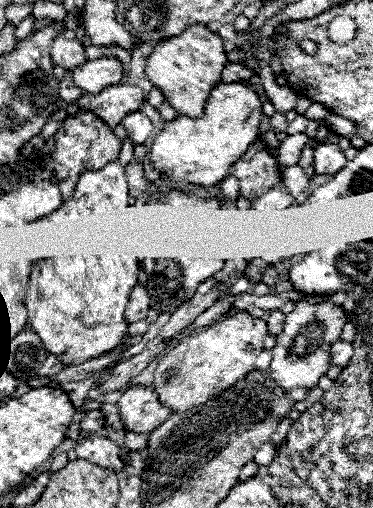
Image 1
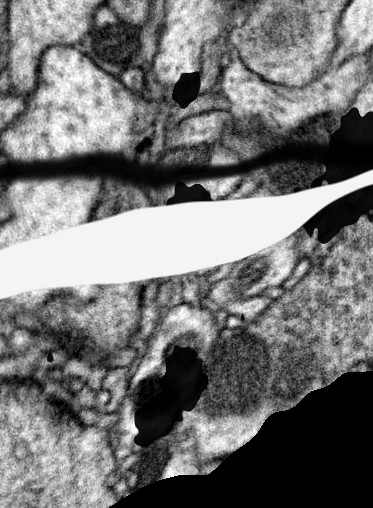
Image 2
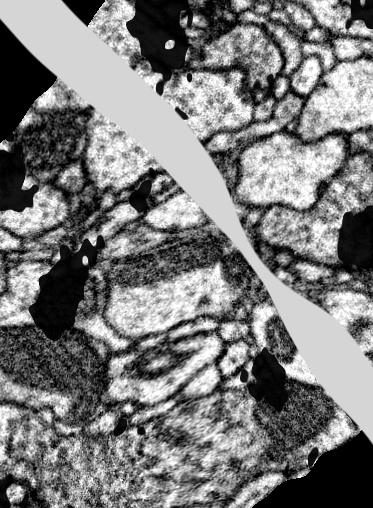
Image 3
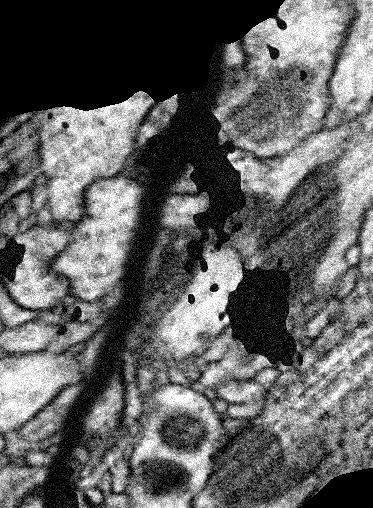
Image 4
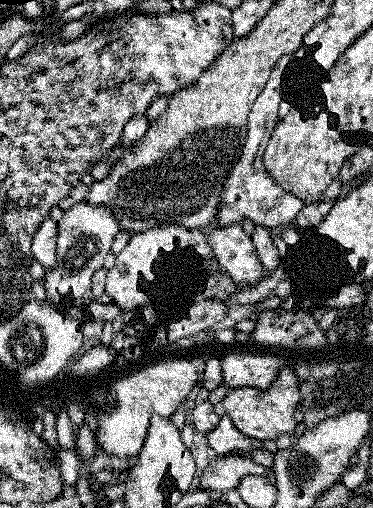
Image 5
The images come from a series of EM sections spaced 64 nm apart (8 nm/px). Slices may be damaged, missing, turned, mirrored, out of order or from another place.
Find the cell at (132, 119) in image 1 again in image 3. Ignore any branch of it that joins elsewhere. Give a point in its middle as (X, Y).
(303, 80)

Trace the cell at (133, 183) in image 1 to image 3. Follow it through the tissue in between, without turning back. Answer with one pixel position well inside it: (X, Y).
(263, 110)

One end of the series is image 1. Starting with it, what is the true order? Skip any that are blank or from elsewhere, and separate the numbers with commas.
1, 5, 2, 4, 3

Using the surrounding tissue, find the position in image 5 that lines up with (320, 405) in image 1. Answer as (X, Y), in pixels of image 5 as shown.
(62, 189)

